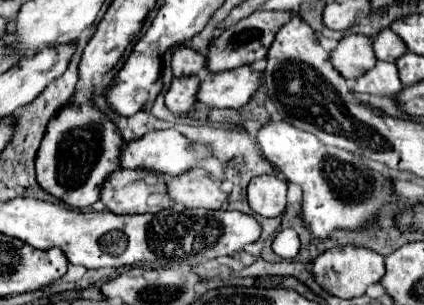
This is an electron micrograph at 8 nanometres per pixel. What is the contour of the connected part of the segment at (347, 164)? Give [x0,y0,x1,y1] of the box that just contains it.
[257,122,393,236]

